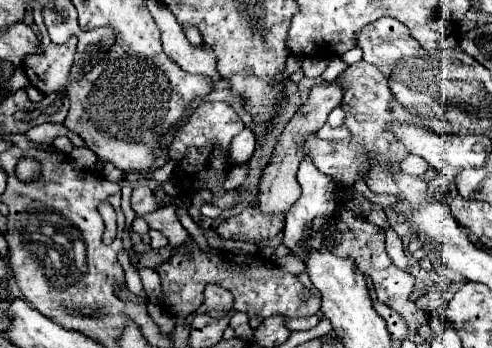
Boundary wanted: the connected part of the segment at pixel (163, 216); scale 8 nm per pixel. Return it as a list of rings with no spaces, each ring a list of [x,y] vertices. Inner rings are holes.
[[[166,206],[166,208],[154,210],[150,214],[144,214],[142,218],[146,220],[146,224],[152,230],[160,230],[170,240],[170,244],[184,244],[190,238],[176,216],[176,206]]]

